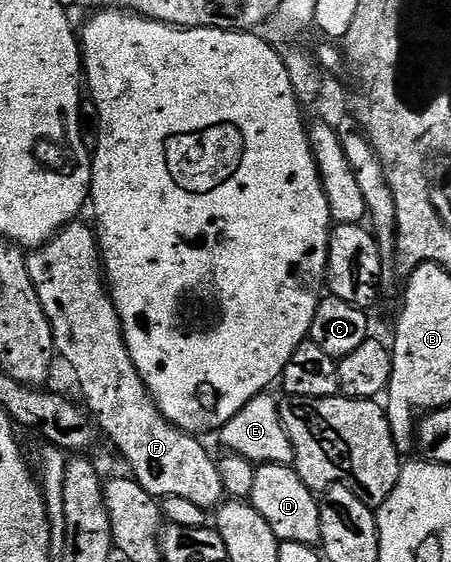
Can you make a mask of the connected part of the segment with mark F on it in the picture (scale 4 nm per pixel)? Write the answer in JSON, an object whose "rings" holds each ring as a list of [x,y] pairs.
{"rings":[[[80,223],[67,224],[52,239],[27,253],[30,282],[34,290],[38,290],[42,310],[46,310],[46,318],[56,339],[59,359],[61,356],[72,367],[72,372],[80,383],[80,392],[84,395],[83,407],[92,417],[97,429],[103,435],[105,432],[109,442],[124,455],[131,479],[136,480],[154,497],[187,498],[199,508],[215,509],[226,496],[222,478],[218,474],[218,463],[214,456],[212,460],[211,454],[196,441],[199,439],[193,433],[175,428],[153,404],[152,397],[145,390],[140,375],[128,356],[124,338],[120,335],[120,322],[116,319],[116,307],[112,305],[112,297],[106,287],[100,245],[95,231],[89,225],[87,228]]]}

